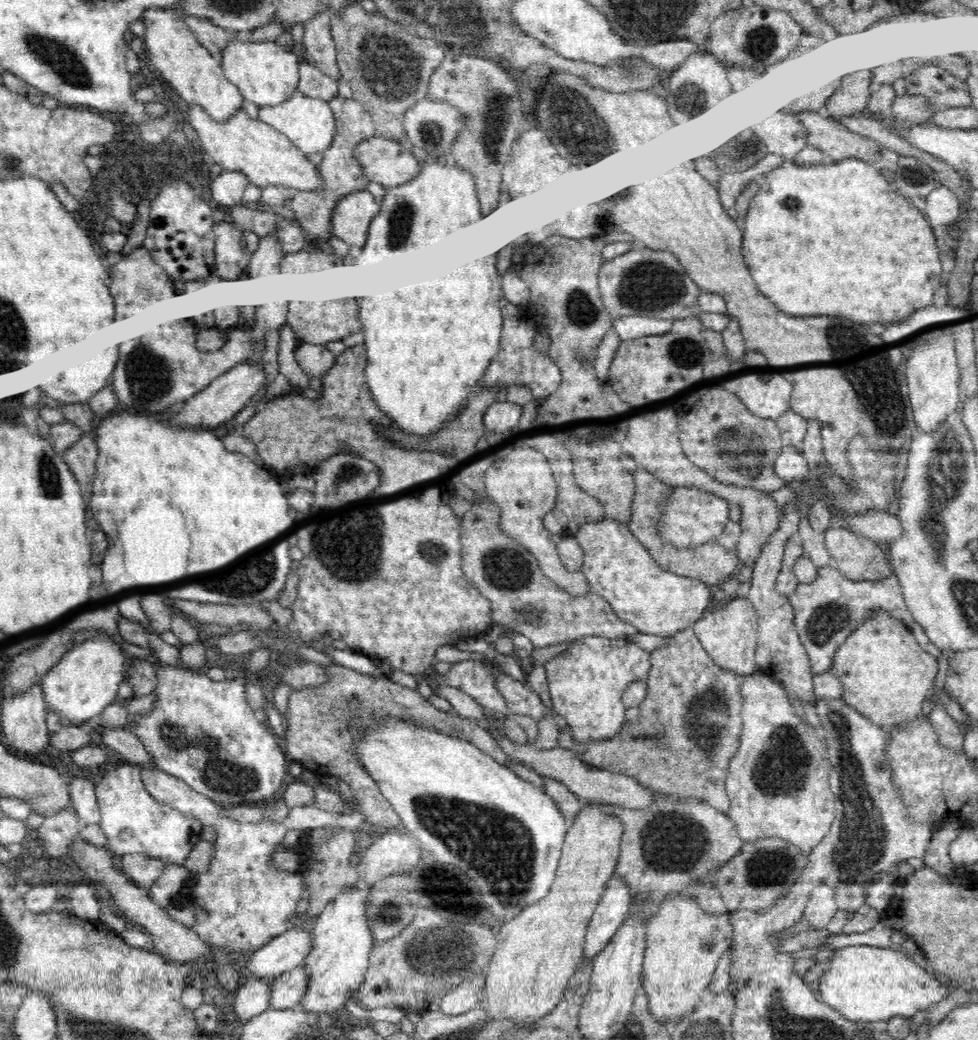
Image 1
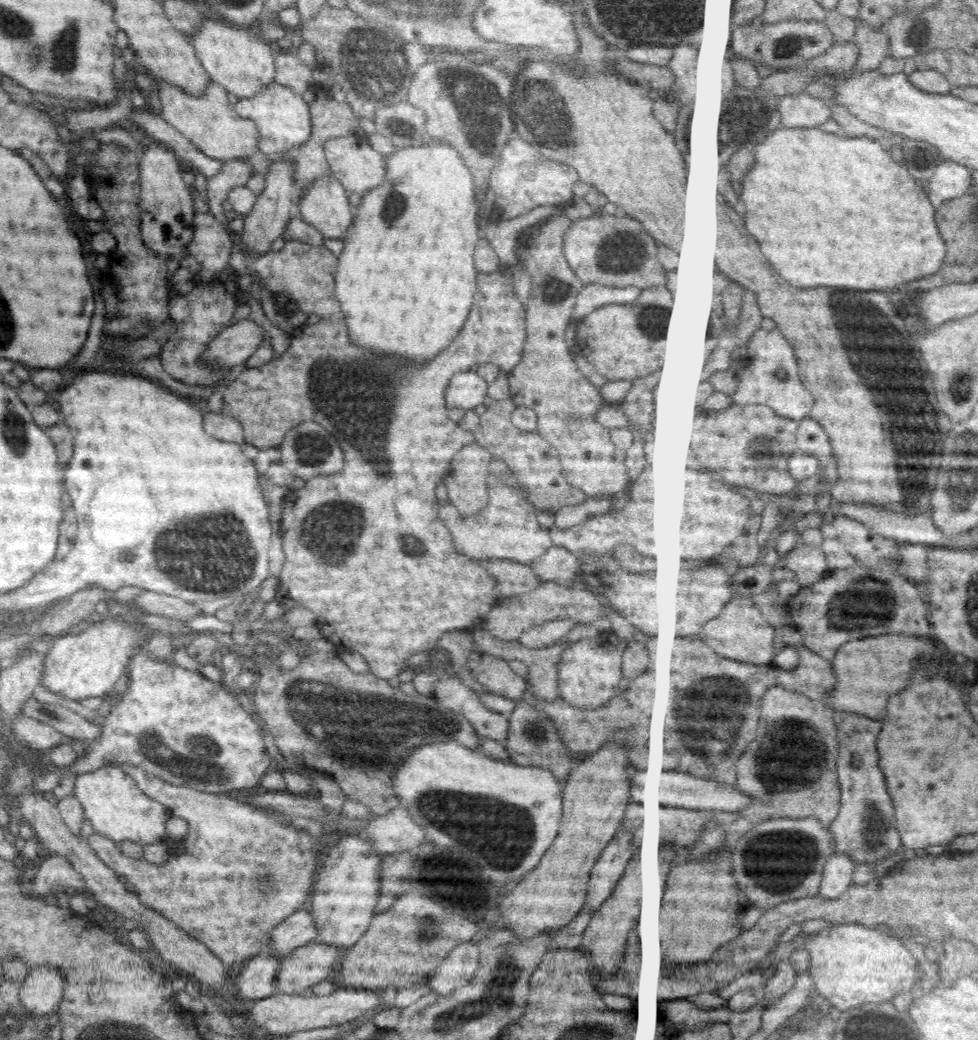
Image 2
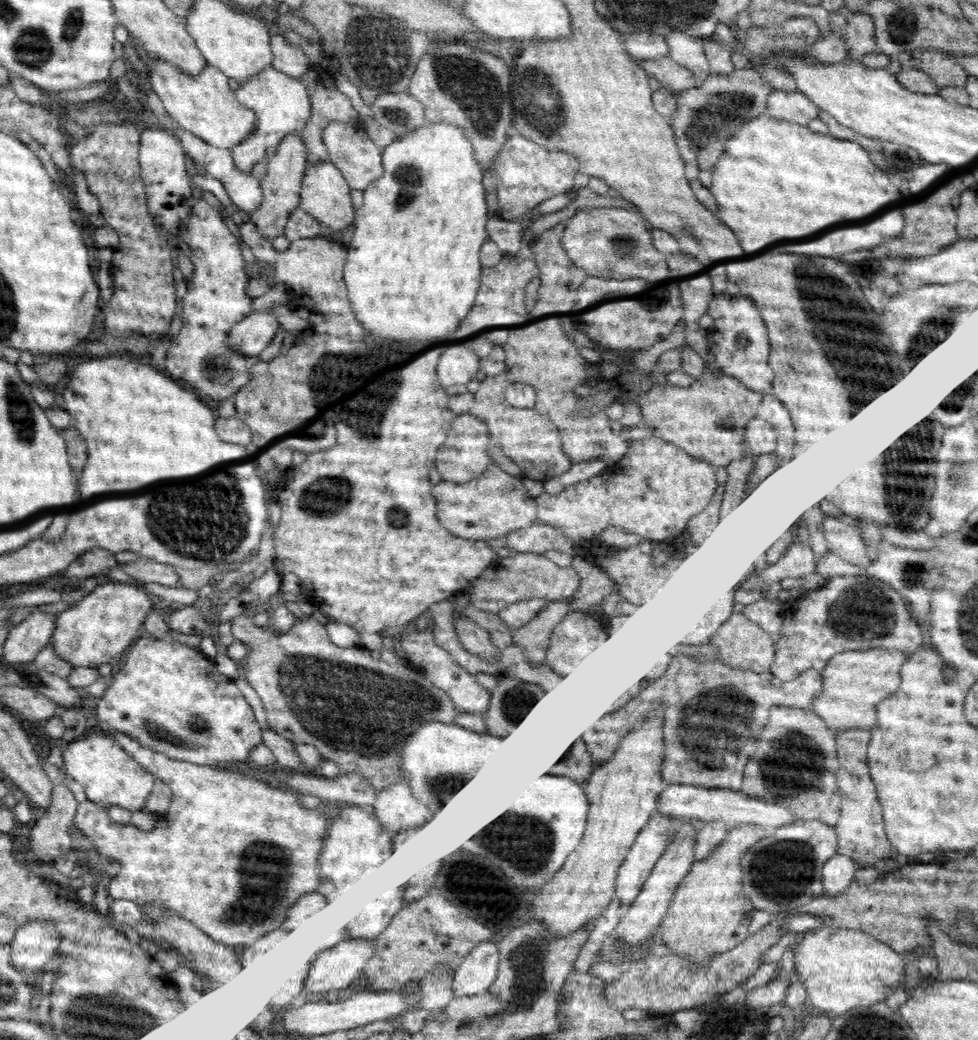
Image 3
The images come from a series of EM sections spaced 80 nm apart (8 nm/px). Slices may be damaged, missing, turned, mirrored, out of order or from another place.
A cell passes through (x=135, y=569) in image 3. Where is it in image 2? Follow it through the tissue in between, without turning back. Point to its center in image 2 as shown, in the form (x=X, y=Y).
(x=170, y=608)

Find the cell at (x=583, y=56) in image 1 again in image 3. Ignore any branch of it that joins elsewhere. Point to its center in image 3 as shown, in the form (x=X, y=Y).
(x=507, y=10)

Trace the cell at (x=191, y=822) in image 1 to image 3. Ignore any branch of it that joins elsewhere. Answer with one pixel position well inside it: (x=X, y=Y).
(x=114, y=779)

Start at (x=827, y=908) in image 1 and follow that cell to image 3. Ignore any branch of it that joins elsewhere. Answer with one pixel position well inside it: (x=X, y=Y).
(x=838, y=872)

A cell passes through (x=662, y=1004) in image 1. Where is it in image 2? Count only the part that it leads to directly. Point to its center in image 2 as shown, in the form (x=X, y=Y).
(x=703, y=909)

